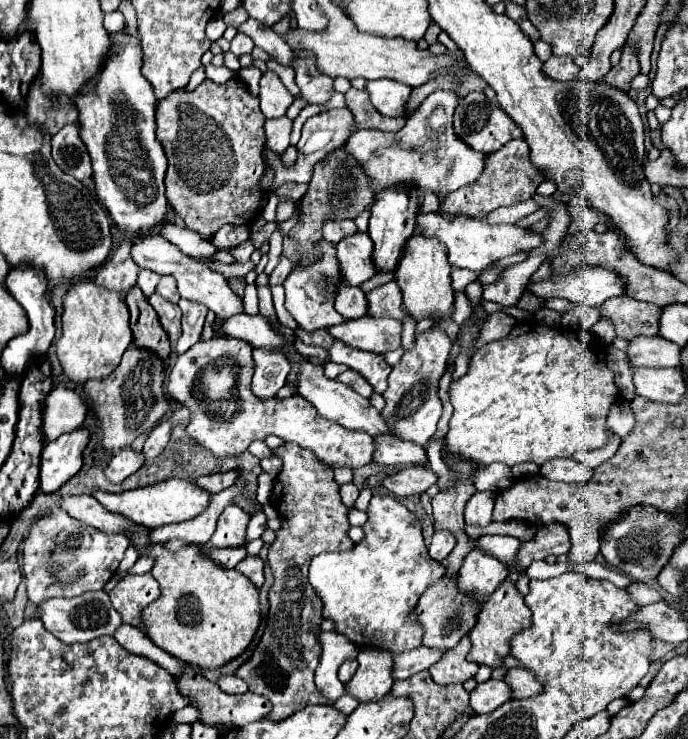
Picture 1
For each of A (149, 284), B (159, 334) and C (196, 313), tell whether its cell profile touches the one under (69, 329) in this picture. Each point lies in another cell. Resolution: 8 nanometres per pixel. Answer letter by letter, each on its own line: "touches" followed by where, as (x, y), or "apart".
A: apart
B: touches (128, 320)
C: apart

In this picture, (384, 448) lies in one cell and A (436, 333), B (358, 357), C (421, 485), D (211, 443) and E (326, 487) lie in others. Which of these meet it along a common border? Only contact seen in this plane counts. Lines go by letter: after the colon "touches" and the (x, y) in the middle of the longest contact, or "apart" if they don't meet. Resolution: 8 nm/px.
A: touches (408, 441)
B: apart
C: touches (416, 465)
D: touches (374, 450)
E: apart

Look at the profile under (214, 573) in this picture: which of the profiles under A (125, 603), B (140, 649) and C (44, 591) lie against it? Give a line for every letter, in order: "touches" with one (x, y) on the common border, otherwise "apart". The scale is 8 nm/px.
A: touches (151, 601)
B: touches (164, 650)
C: touches (92, 525)

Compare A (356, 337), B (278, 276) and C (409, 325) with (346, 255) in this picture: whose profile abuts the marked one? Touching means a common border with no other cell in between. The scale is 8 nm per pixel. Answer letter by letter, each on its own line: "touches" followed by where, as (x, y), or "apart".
A: apart
B: apart
C: apart

